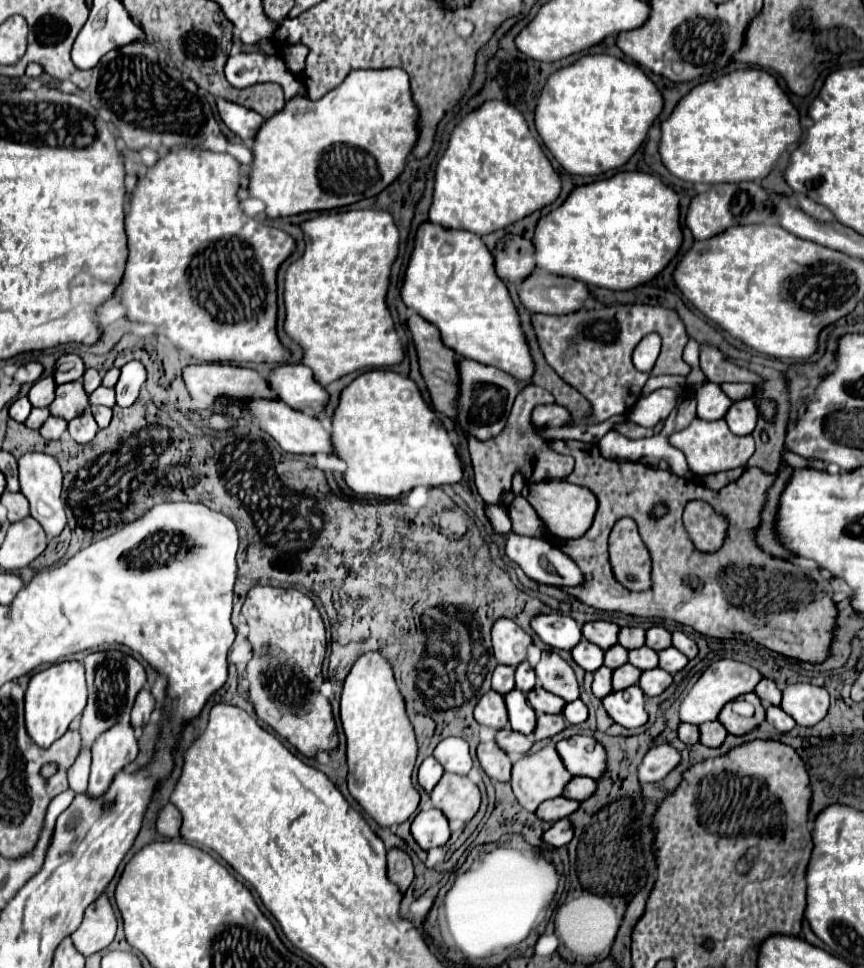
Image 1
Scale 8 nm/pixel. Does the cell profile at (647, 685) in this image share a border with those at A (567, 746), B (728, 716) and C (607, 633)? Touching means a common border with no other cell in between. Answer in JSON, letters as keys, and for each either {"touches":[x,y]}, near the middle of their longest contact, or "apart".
{"A":"apart","B":"apart","C":"apart"}

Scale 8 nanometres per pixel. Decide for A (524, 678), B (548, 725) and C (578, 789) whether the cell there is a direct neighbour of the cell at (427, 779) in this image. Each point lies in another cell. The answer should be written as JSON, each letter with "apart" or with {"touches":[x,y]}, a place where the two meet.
{"A":"apart","B":"apart","C":"apart"}

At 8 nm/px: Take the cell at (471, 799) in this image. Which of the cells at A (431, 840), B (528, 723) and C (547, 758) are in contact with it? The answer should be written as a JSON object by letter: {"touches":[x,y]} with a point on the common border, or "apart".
{"A":{"touches":[440,810]},"B":"apart","C":"apart"}

